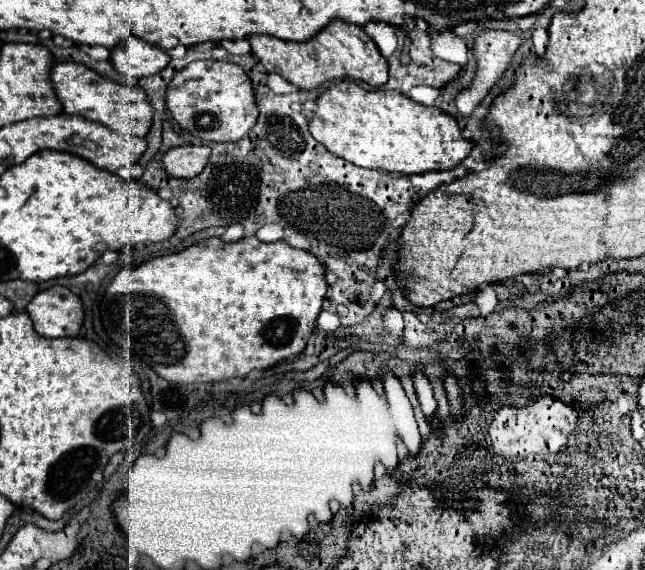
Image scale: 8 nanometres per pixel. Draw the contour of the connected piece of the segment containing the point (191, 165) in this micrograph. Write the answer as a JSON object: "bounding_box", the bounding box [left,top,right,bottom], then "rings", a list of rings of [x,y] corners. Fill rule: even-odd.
{"bounding_box":[162,143,212,177],"rings":[[[186,143],[182,147],[174,147],[170,149],[162,161],[166,167],[166,173],[170,177],[196,177],[198,173],[202,173],[202,169],[208,163],[212,149],[210,145],[192,145]]]}

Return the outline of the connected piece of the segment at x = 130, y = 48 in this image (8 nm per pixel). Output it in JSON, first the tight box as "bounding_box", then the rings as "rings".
{"bounding_box":[110,37,170,77],"rings":[[[130,37],[110,51],[110,61],[124,75],[148,77],[160,73],[170,63],[170,55],[144,39]]]}

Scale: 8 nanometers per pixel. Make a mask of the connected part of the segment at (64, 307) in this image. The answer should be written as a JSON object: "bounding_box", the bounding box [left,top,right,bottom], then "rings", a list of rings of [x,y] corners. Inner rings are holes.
{"bounding_box":[26,285,84,337],"rings":[[[56,285],[40,291],[26,307],[34,329],[44,337],[76,337],[84,323],[82,299],[70,289]]]}

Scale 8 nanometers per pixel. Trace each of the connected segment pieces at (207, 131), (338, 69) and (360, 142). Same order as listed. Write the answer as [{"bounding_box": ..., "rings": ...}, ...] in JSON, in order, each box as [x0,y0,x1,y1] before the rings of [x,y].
[{"bounding_box":[166,61,258,143],"rings":[[[194,61],[178,71],[168,85],[166,107],[186,131],[208,143],[238,141],[258,121],[252,79],[240,65],[228,61]]]},{"bounding_box":[248,21,388,89],"rings":[[[334,21],[304,43],[284,41],[270,35],[250,35],[248,41],[254,57],[266,67],[268,73],[280,73],[298,89],[318,89],[322,83],[334,79],[364,81],[372,87],[380,87],[388,81],[386,59],[380,55],[376,43],[364,33],[364,29],[352,23]]]},{"bounding_box":[310,81,472,175],"rings":[[[340,81],[318,97],[318,109],[310,121],[310,133],[330,153],[358,167],[378,169],[378,171],[388,171],[388,173],[402,173],[402,175],[454,169],[472,151],[472,141],[462,137],[462,129],[458,121],[452,115],[444,113],[442,109],[418,105],[416,101],[410,101],[410,97],[398,91],[386,91],[386,89],[366,91],[354,81]]]}]

